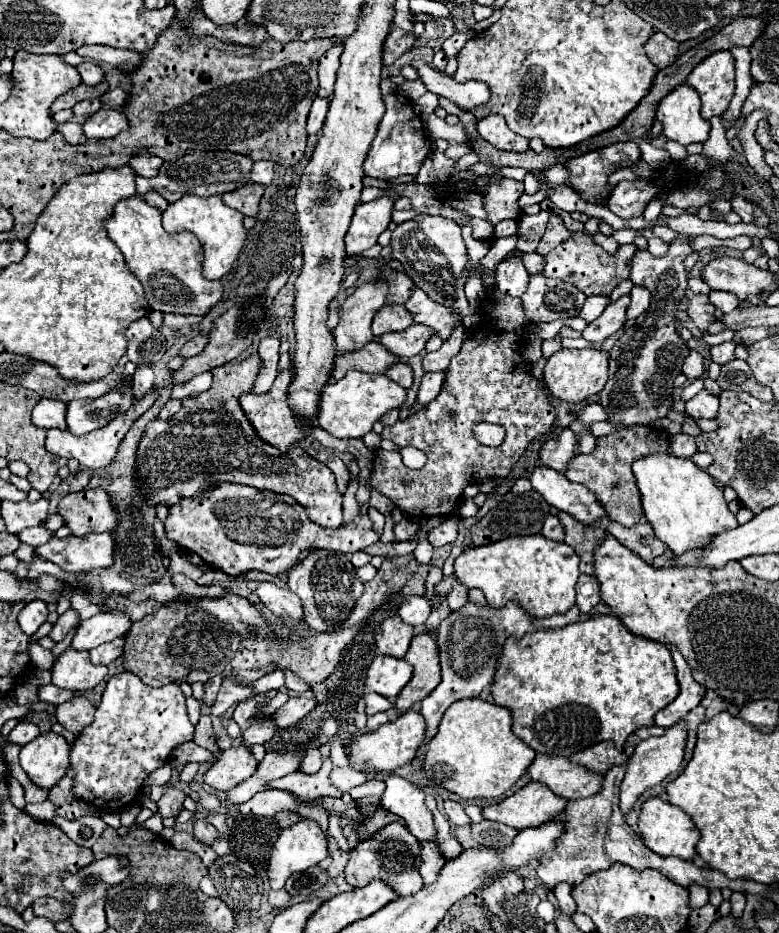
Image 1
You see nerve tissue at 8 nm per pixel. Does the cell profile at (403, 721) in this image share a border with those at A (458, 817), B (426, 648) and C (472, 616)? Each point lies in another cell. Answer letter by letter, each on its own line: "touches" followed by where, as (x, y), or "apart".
A: apart
B: touches (405, 711)
C: touches (423, 733)

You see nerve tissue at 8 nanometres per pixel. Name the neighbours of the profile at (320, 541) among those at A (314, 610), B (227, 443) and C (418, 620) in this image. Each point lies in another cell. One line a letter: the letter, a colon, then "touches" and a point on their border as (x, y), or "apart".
A: touches (333, 550)
B: touches (262, 489)
C: apart

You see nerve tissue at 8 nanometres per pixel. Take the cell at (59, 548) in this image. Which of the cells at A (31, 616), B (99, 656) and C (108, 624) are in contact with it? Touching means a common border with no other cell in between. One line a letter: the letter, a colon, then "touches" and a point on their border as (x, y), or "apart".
A: apart
B: apart
C: apart

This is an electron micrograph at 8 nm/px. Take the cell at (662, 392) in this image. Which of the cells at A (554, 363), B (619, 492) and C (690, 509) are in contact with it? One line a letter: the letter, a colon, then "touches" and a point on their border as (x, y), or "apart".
A: touches (607, 374)
B: touches (634, 425)
C: apart

